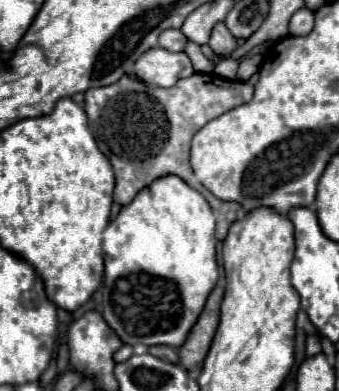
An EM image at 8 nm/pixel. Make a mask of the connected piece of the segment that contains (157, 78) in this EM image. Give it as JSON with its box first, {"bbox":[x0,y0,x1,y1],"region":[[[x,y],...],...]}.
{"bbox":[135,47,193,87],"region":[[[153,47],[135,61],[135,75],[157,87],[173,87],[179,79],[191,77],[193,73],[193,63],[183,51],[171,53],[167,49]]]}

